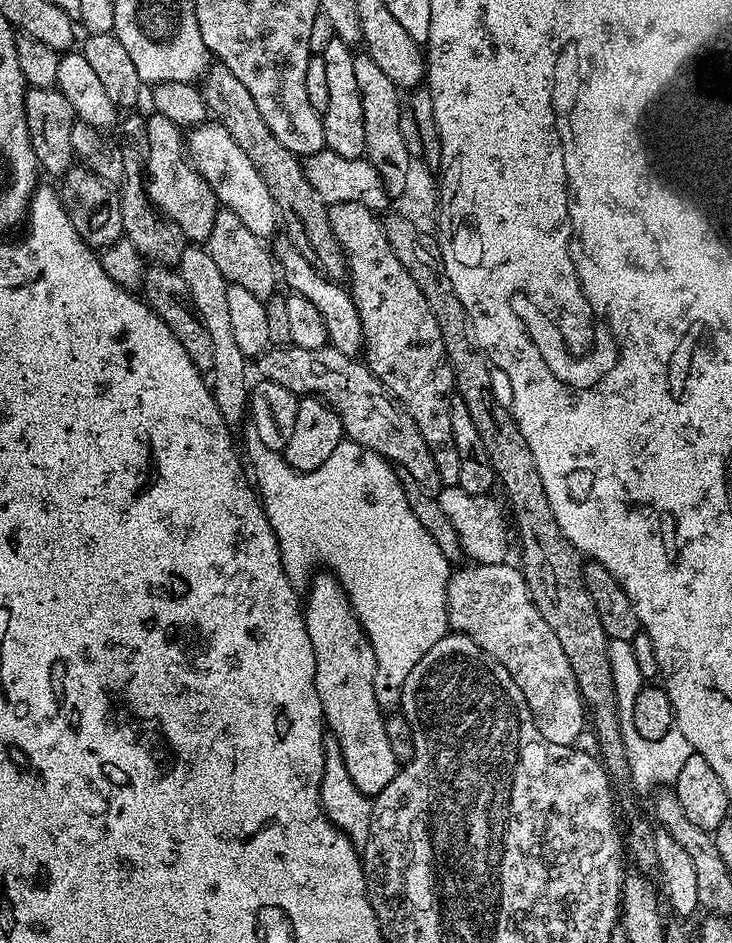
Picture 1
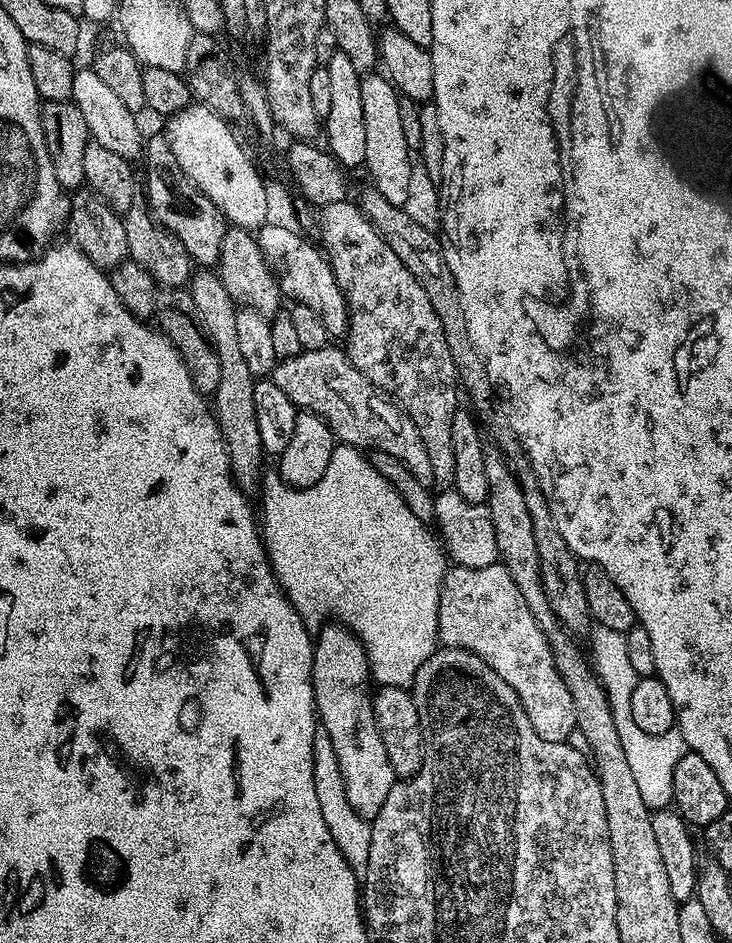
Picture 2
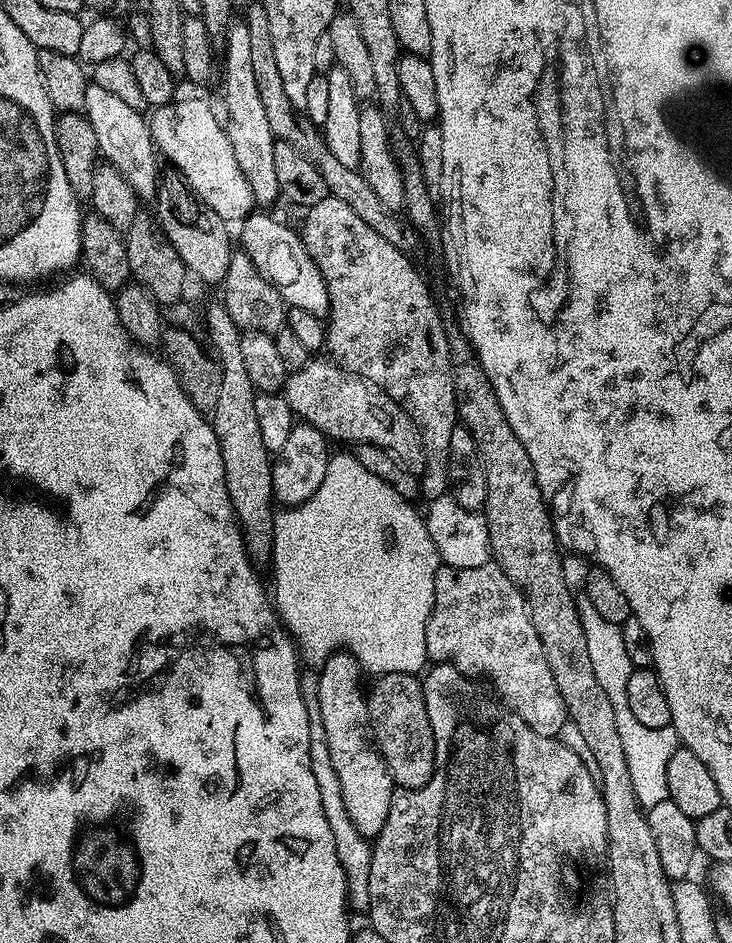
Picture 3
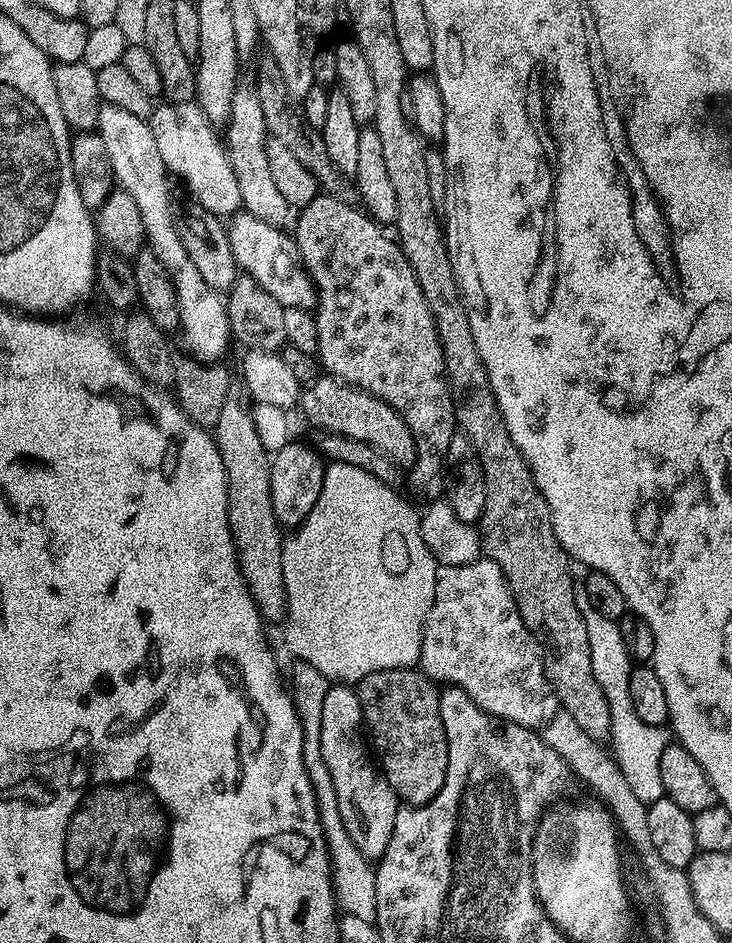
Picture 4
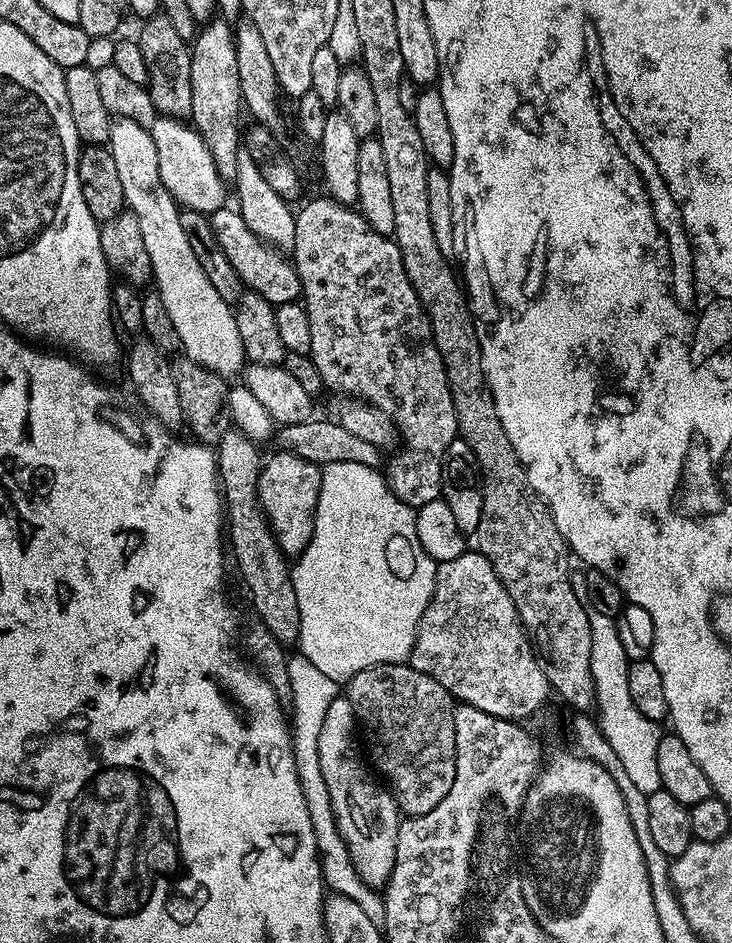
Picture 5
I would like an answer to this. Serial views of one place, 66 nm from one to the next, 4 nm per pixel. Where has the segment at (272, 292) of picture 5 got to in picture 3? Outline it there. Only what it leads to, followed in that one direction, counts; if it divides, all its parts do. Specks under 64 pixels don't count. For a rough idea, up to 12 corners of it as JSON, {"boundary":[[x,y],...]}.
{"boundary":[[264,212],[239,247],[288,308],[327,317],[330,294],[301,233]]}

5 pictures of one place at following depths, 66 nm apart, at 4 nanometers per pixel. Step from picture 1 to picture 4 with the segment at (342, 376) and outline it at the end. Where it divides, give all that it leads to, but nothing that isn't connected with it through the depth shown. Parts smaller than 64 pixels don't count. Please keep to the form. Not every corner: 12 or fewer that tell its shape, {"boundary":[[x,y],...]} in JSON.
{"boundary":[[327,374],[301,391],[316,430],[369,443],[407,470],[408,423],[386,402]]}

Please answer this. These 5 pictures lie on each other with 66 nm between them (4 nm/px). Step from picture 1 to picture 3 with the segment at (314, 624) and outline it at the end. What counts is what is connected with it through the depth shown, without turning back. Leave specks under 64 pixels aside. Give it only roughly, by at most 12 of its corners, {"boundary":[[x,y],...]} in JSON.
{"boundary":[[360,663],[319,665],[331,775],[358,834],[386,826],[392,775],[376,747]]}

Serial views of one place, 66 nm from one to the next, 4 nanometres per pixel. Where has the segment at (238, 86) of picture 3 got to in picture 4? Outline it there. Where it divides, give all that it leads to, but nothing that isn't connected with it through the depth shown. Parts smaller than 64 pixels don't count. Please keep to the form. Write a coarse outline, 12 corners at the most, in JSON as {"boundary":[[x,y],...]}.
{"boundary":[[251,83],[237,87],[226,147],[243,211],[287,225]]}

